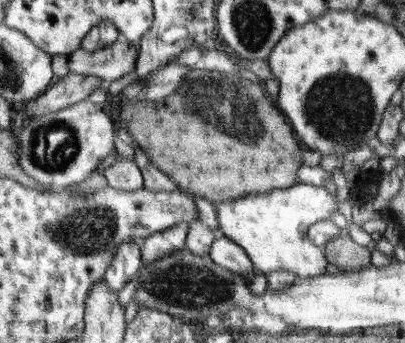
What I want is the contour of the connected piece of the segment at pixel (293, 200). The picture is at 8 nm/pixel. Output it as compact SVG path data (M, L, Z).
M334 168L331 173L336 191L336 195L334 196L330 195L330 193L324 189L324 186L298 183L288 188L274 188L274 190L268 190L268 192L256 192L256 194L248 194L248 196L242 196L242 198L235 200L224 200L220 203L216 203L215 211L220 234L230 237L230 239L236 241L240 247L244 247L254 263L256 272L263 272L265 275L274 271L289 272L298 274L300 280L326 275L326 265L331 262L328 261L325 249L318 247L318 245L308 237L308 229L319 221L330 219L330 214L333 211L338 211L337 201L343 199L348 200L352 193L350 183L346 181L340 169Z

